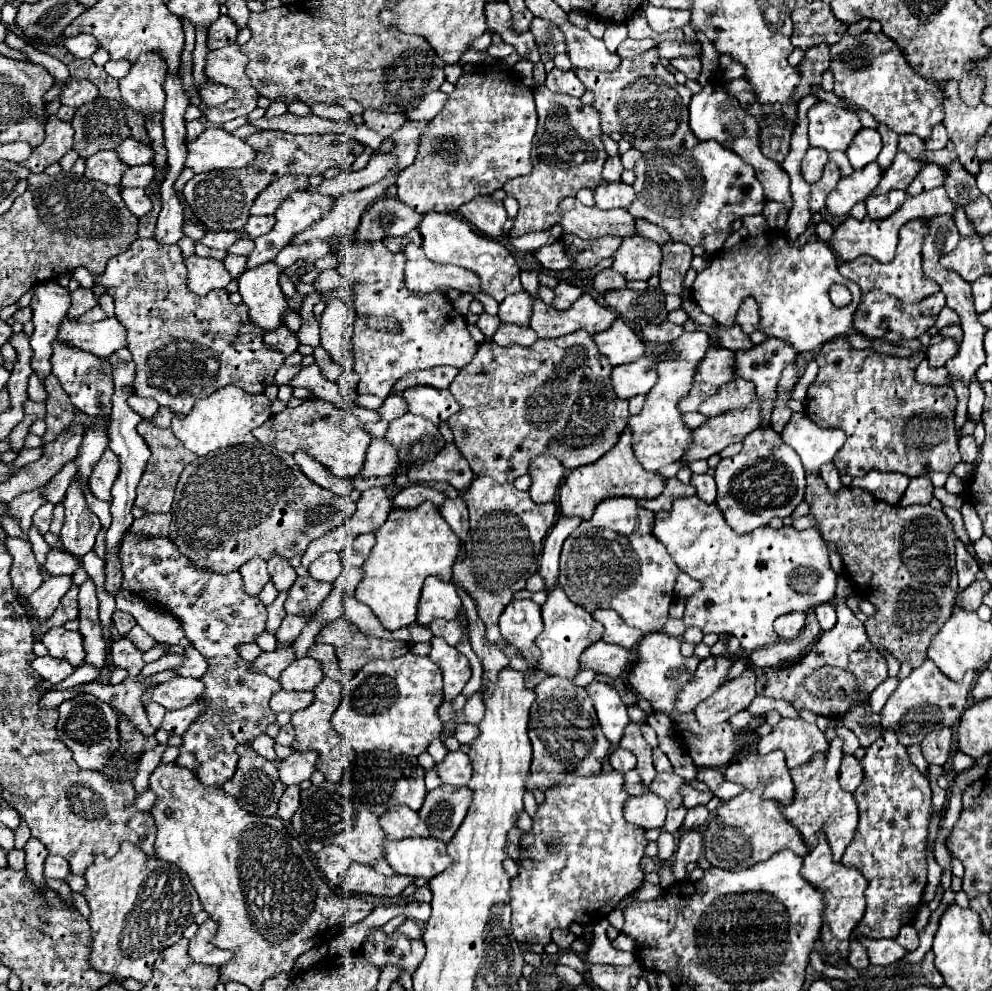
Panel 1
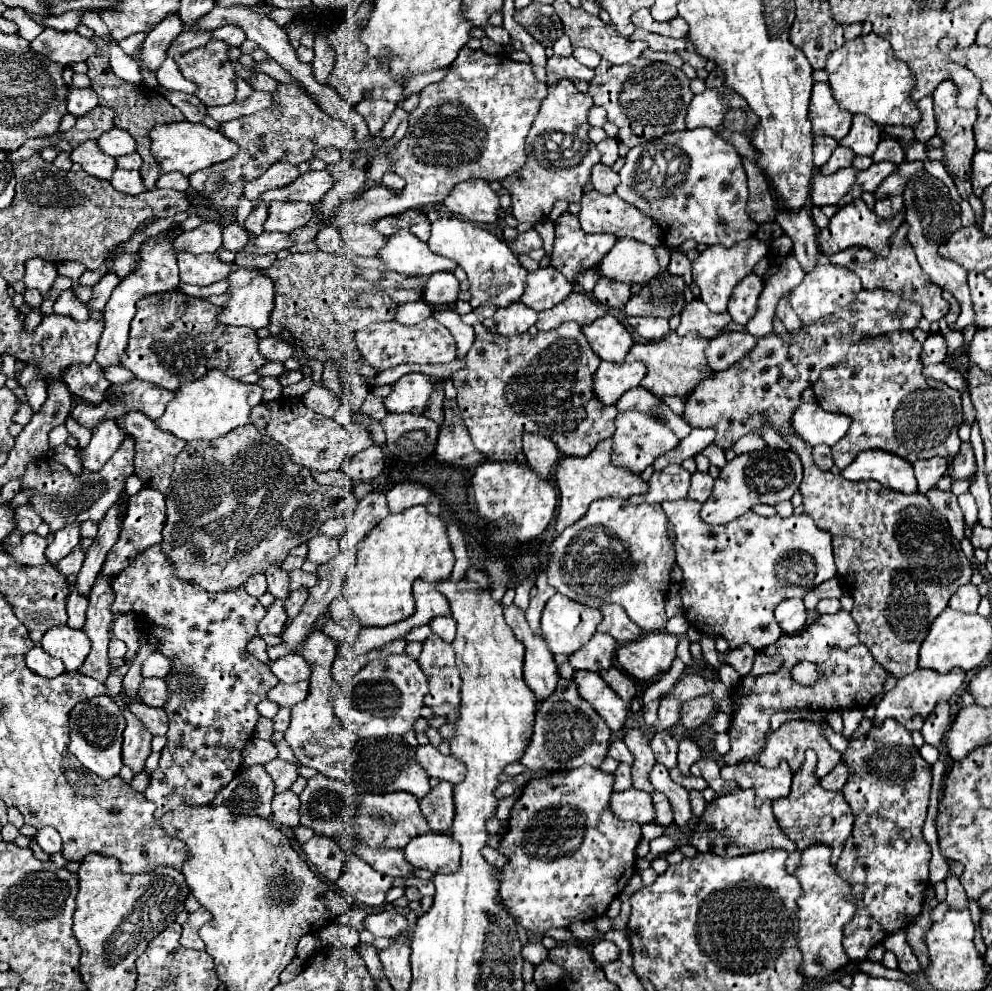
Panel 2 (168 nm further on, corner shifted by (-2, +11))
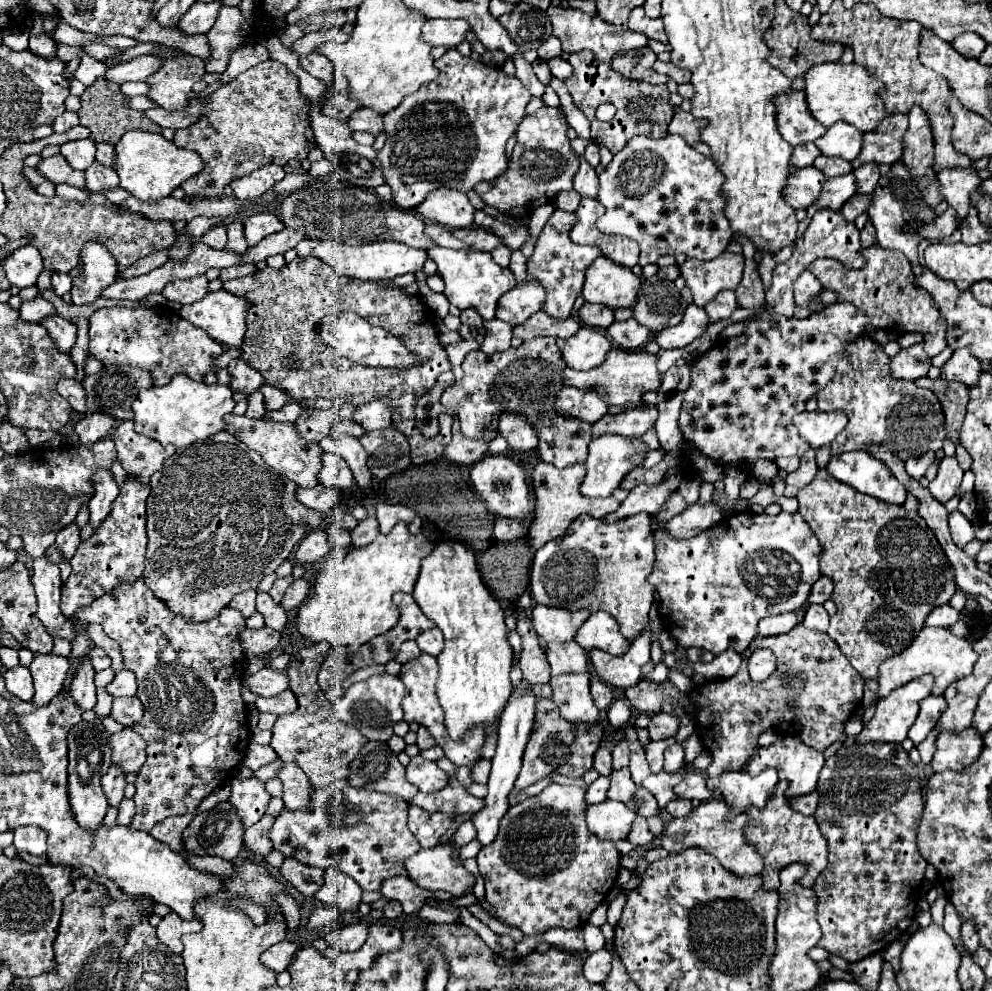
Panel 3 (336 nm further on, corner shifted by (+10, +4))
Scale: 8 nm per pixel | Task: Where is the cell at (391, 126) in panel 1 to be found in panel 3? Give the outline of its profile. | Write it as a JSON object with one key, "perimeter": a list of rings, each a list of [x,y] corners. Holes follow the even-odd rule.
{"perimeter":[[[360,108],[348,118],[348,128],[364,130],[364,132],[378,136],[378,132],[382,130],[382,116],[370,108]]]}

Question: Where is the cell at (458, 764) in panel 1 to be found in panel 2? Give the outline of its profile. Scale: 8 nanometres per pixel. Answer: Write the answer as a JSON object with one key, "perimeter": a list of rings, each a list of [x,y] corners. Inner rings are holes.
{"perimeter":[[[424,745],[416,749],[416,761],[422,765],[422,769],[428,773],[428,777],[436,777],[440,781],[448,781],[452,785],[460,783],[466,775],[466,767],[460,761],[454,761],[454,757],[444,757],[436,747]]]}

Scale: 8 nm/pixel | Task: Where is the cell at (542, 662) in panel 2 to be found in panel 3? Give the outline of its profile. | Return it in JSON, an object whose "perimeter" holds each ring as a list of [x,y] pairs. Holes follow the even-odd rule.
{"perimeter":[[[528,686],[522,696],[508,700],[508,704],[506,704],[506,708],[504,708],[504,712],[500,716],[498,744],[496,744],[496,754],[492,758],[492,772],[490,772],[490,780],[488,780],[488,794],[484,798],[486,806],[472,816],[472,822],[474,822],[476,830],[478,830],[476,840],[480,840],[480,844],[490,844],[496,838],[498,822],[508,810],[508,794],[514,788],[516,776],[520,772],[522,752],[526,748],[526,740],[528,740],[528,736],[532,732],[532,724],[534,724],[534,710],[536,710],[536,696],[534,696],[532,688]]]}

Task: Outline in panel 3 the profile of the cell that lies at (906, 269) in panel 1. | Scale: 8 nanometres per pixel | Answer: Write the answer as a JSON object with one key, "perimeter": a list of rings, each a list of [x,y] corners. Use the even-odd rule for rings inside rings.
{"perimeter":[[[874,244],[864,250],[864,258],[866,258],[866,266],[860,270],[846,268],[838,264],[838,260],[834,258],[818,258],[808,266],[808,270],[814,272],[814,276],[822,282],[824,288],[836,290],[840,302],[852,302],[856,308],[864,310],[872,318],[874,328],[884,328],[884,330],[894,330],[894,332],[922,332],[926,354],[928,356],[940,354],[948,346],[946,344],[946,320],[942,320],[942,312],[934,308],[934,300],[930,300],[930,296],[926,296],[926,292],[922,292],[920,288],[914,288],[914,274],[912,274],[912,268],[906,256],[902,256],[902,252],[898,250],[884,250],[880,244]]]}

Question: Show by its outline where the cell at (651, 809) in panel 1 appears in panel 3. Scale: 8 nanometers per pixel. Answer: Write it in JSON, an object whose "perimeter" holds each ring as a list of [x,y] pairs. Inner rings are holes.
{"perimeter":[[[606,800],[600,804],[592,804],[588,806],[588,812],[586,812],[588,830],[608,840],[626,838],[632,828],[634,818],[636,818],[636,812],[632,808],[626,808],[626,804],[618,800]]]}

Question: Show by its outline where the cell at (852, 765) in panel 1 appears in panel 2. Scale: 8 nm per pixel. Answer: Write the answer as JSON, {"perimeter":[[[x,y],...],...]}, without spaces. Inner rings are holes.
{"perimeter":[[[840,763],[834,771],[830,771],[830,773],[820,781],[820,785],[822,785],[822,789],[826,789],[826,791],[840,791],[842,785],[846,783],[846,779],[848,779],[848,769]]]}

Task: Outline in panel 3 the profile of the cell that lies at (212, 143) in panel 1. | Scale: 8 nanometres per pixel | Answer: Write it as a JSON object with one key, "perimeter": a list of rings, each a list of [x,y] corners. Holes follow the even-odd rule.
{"perimeter":[[[130,130],[116,144],[116,172],[120,176],[120,188],[126,188],[128,192],[132,192],[140,200],[158,200],[158,198],[170,196],[170,192],[174,188],[178,188],[190,176],[196,176],[198,172],[202,172],[204,166],[206,164],[204,164],[202,156],[198,156],[196,152],[190,152],[186,148],[178,148],[172,140],[166,140],[162,134],[152,134],[152,132],[144,132],[144,130]]]}

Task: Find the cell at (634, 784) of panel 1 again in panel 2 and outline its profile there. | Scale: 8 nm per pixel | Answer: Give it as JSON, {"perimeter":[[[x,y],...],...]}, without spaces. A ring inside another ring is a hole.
{"perimeter":[[[620,763],[618,769],[614,771],[614,791],[626,791],[632,787],[632,779],[630,779],[630,765]]]}

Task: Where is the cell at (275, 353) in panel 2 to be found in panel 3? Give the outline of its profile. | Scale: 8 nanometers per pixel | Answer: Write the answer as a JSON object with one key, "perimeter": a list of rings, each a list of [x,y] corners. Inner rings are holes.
{"perimeter":[[[242,358],[232,360],[228,364],[228,372],[234,378],[230,382],[230,388],[240,390],[242,394],[252,394],[254,390],[258,390],[264,384],[264,376],[256,368],[250,368]]]}

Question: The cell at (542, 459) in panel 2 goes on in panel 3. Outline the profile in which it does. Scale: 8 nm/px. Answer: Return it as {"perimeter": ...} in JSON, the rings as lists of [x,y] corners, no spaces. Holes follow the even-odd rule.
{"perimeter":[[[504,412],[500,416],[500,424],[498,424],[500,434],[506,438],[508,446],[520,454],[520,456],[530,456],[536,452],[538,448],[538,438],[534,434],[534,430],[530,428],[530,424],[526,424],[526,420],[514,412]]]}

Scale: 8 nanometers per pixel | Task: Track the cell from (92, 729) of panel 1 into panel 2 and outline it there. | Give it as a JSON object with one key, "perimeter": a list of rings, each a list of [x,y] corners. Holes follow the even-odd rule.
{"perimeter":[[[108,695],[94,697],[90,701],[82,701],[70,713],[70,753],[100,779],[112,779],[120,775],[122,769],[122,731],[126,727],[126,719],[120,713],[114,699]]]}

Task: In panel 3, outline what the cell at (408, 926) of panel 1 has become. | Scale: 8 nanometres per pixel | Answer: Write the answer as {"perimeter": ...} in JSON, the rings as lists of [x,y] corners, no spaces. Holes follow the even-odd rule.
{"perimeter":[[[364,920],[356,924],[348,924],[340,932],[326,934],[326,942],[338,952],[352,952],[366,942],[368,928],[370,928],[370,922],[364,922]]]}

